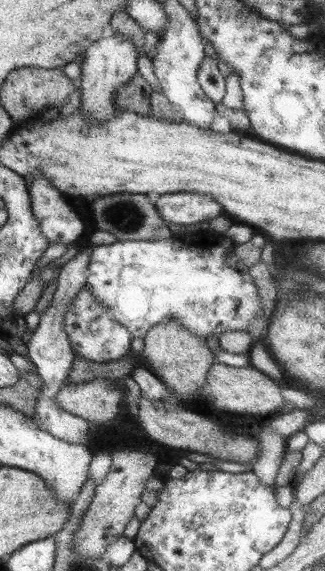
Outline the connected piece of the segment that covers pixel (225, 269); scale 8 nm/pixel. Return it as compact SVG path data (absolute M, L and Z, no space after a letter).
M203 232L203 239L201 235L191 235L189 237L179 237L179 239L165 239L156 241L116 241L109 245L91 244L91 251L89 251L89 271L86 283L89 284L89 289L93 290L93 297L95 300L105 306L109 313L113 314L115 321L119 322L125 329L129 330L133 337L145 337L145 334L154 326L167 320L177 320L181 322L181 326L185 326L193 336L198 338L209 337L209 335L219 335L225 331L245 330L249 328L249 324L261 314L261 295L259 295L259 287L249 275L249 267L245 265L239 257L235 255L234 244L223 236L208 232Z

